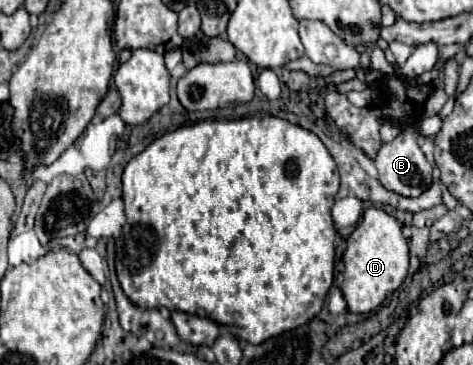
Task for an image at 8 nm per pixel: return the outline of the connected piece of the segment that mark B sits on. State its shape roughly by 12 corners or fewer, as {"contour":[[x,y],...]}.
{"contour":[[416,131],[380,147],[380,183],[416,197],[432,185]]}

